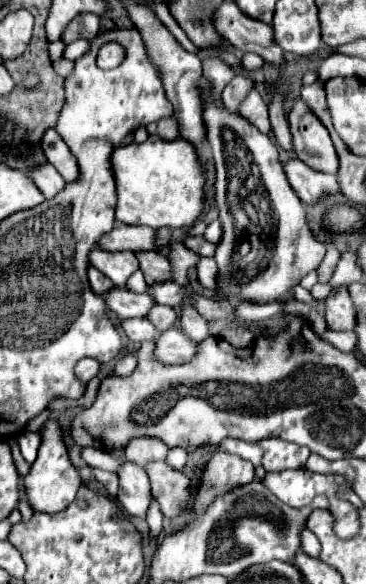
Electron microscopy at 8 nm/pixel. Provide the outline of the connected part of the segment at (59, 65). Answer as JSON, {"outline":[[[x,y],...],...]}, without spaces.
{"outline":[[[62,47],[62,57],[56,59],[56,61],[52,61],[52,65],[54,65],[54,69],[60,73],[60,76],[66,78],[66,75],[70,75],[70,71],[73,71],[74,62],[63,57],[63,50],[64,47]]]}

